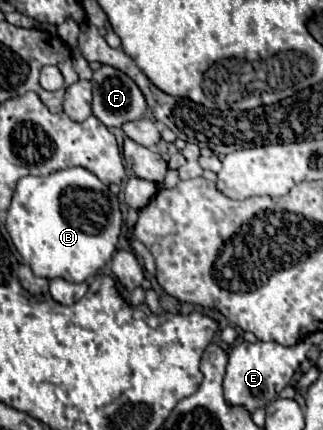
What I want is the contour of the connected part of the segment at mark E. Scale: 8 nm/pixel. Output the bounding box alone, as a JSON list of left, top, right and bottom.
[224,342,306,412]

